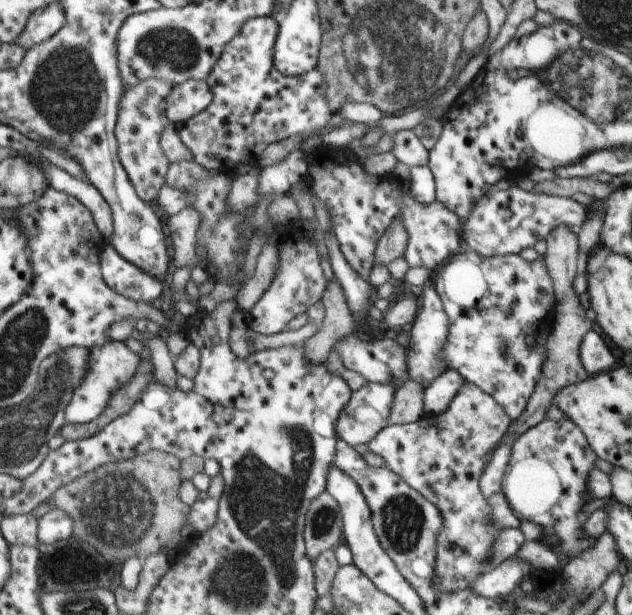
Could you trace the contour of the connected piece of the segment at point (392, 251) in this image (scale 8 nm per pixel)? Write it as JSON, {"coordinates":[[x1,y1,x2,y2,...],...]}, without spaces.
{"coordinates":[[395,217,377,241,373,251,374,264,386,265,391,260,403,256,407,239,408,234,402,220]]}

